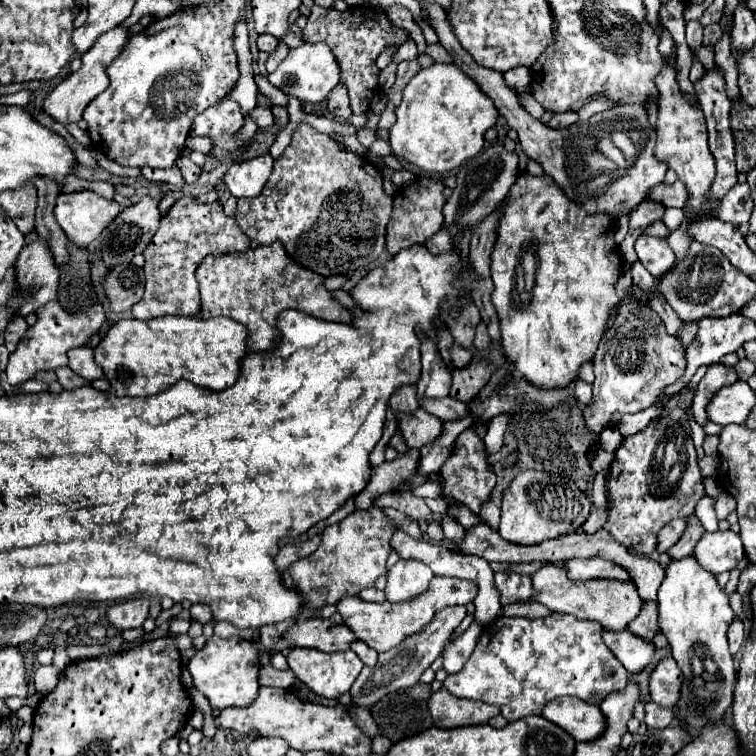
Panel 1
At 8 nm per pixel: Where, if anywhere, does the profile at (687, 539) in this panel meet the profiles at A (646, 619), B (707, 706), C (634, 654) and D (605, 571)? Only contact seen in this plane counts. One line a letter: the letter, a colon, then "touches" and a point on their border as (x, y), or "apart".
A: apart
B: touches (681, 558)
C: apart
D: apart

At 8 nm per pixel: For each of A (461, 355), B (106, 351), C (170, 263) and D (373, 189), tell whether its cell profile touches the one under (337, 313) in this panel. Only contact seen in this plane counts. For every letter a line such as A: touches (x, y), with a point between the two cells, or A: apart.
A: apart
B: touches (232, 320)
C: touches (201, 263)
D: touches (290, 256)

